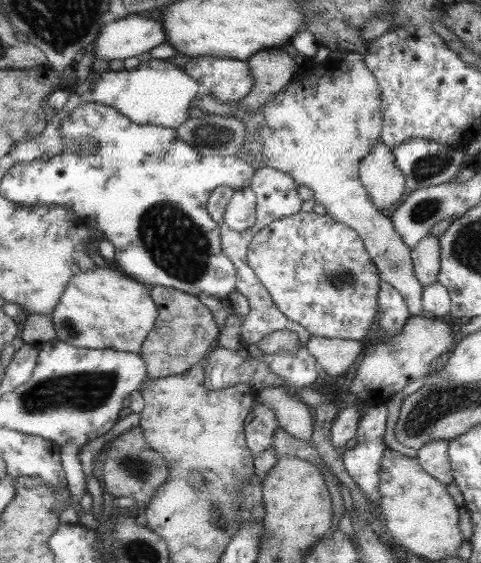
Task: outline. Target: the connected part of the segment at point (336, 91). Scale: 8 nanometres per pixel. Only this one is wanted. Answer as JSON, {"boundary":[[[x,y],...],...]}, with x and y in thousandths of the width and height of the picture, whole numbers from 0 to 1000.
{"boundary":[[[688,91],[667,112],[644,115],[640,107],[626,115],[626,126],[617,126],[611,146],[595,155],[593,160],[572,165],[568,176],[561,172],[534,195],[499,195],[486,188],[486,183],[443,181],[435,171],[426,171],[422,155],[418,155],[422,171],[399,183],[403,190],[432,202],[497,211],[511,229],[505,256],[486,275],[507,282],[528,298],[557,295],[593,304],[593,309],[607,311],[617,330],[638,330],[651,341],[653,359],[663,359],[690,389],[717,396],[717,401],[732,403],[748,417],[767,458],[788,483],[790,499],[809,504],[830,519],[830,526],[848,545],[848,556],[884,563],[879,512],[861,483],[854,440],[815,400],[815,389],[800,385],[782,371],[746,318],[748,286],[790,249],[790,236],[796,234],[798,224],[796,197],[790,194],[788,147],[757,112],[757,98],[742,92]]]}

